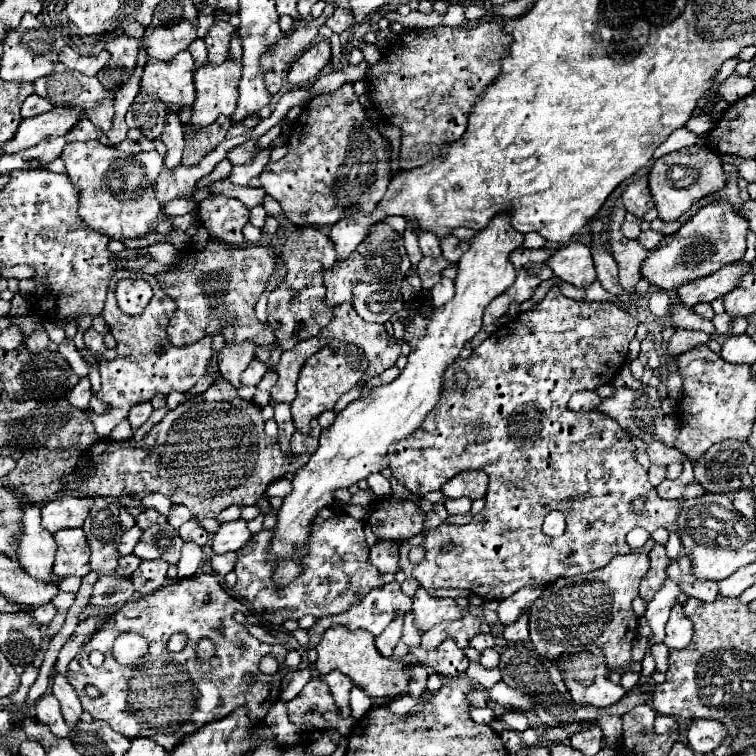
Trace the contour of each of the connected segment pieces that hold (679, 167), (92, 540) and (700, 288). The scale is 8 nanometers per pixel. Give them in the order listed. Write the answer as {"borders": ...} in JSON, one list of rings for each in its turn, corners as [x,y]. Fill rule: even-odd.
{"borders":[[[[688,146],[658,158],[648,174],[648,188],[652,200],[658,210],[658,218],[664,222],[678,220],[692,206],[694,200],[700,200],[706,194],[720,190],[724,182],[726,180],[724,180],[720,156],[710,148],[700,148],[700,146]]],[[[98,498],[94,502],[94,506],[90,508],[90,514],[82,526],[84,534],[86,534],[86,540],[90,544],[90,550],[92,550],[92,556],[90,556],[90,566],[92,566],[92,572],[98,574],[98,578],[102,576],[118,576],[122,578],[116,568],[118,568],[118,560],[120,560],[120,552],[118,552],[118,544],[120,544],[120,536],[122,536],[122,524],[118,520],[118,508],[120,508],[120,502],[116,498]]],[[[744,262],[728,264],[720,268],[716,274],[710,274],[680,286],[680,290],[676,292],[678,300],[688,308],[696,306],[698,302],[714,302],[716,298],[728,294],[738,284],[740,276],[744,276],[748,270],[750,270],[750,264],[744,264]]]]}

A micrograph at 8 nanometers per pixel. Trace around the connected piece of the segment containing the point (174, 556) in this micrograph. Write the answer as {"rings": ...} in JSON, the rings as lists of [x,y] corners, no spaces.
{"rings":[[[156,524],[142,532],[142,538],[132,554],[136,554],[142,560],[162,558],[170,564],[176,564],[180,560],[182,544],[184,542],[180,540],[178,530],[174,530],[170,524]]]}

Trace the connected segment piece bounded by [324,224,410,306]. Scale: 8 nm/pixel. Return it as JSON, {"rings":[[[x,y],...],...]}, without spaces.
{"rings":[[[374,224],[366,236],[366,240],[362,240],[356,248],[356,252],[352,252],[352,256],[338,260],[332,268],[328,268],[324,272],[324,284],[328,288],[326,292],[326,304],[330,306],[338,306],[342,302],[350,302],[352,300],[352,284],[354,282],[374,282],[374,280],[402,280],[406,270],[410,268],[410,260],[402,242],[402,236],[392,230],[388,224]]]}

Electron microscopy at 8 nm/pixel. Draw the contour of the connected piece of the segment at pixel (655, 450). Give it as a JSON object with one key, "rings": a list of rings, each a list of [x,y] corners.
{"rings":[[[658,440],[646,442],[646,454],[650,458],[650,462],[660,464],[660,466],[668,466],[672,462],[682,462],[682,452],[676,448],[670,448]]]}

